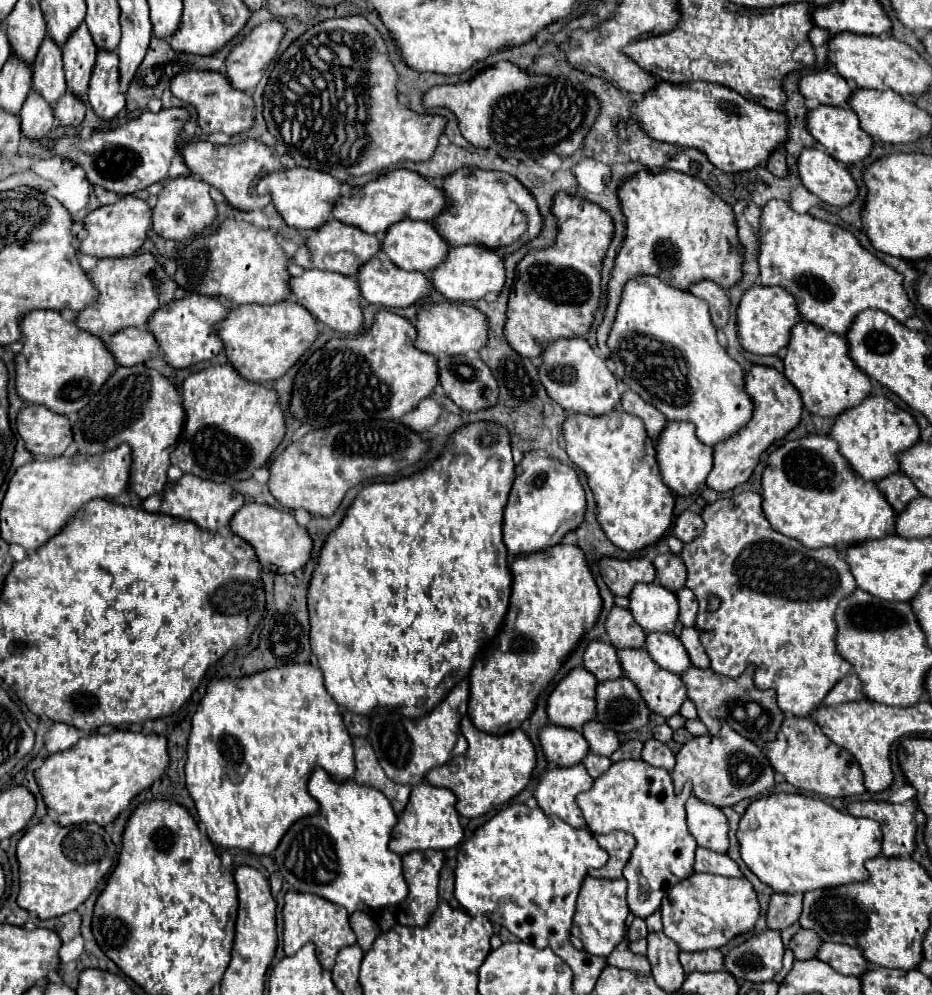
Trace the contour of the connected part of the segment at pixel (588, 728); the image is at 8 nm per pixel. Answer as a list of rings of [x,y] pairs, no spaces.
[[[590,721],[582,727],[582,735],[586,737],[592,753],[610,757],[616,749],[620,749],[620,737],[612,729],[604,727],[604,723]]]

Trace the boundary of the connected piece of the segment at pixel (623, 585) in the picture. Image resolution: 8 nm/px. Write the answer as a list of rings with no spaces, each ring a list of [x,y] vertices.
[[[606,557],[600,561],[600,573],[610,591],[618,597],[628,597],[636,583],[652,583],[656,577],[656,569],[646,557],[628,561]]]

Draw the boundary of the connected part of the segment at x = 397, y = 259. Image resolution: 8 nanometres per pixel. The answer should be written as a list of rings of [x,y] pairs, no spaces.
[[[404,219],[386,231],[386,237],[382,241],[382,253],[388,259],[392,259],[398,267],[406,271],[420,271],[424,275],[430,275],[436,269],[436,265],[444,263],[448,251],[450,251],[450,243],[446,243],[446,239],[438,233],[432,221]]]

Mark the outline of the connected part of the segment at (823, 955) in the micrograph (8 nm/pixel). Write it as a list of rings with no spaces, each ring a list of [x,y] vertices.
[[[824,943],[820,945],[816,957],[842,975],[860,977],[870,967],[868,959],[864,959],[864,953],[858,947],[848,947],[844,943]]]

